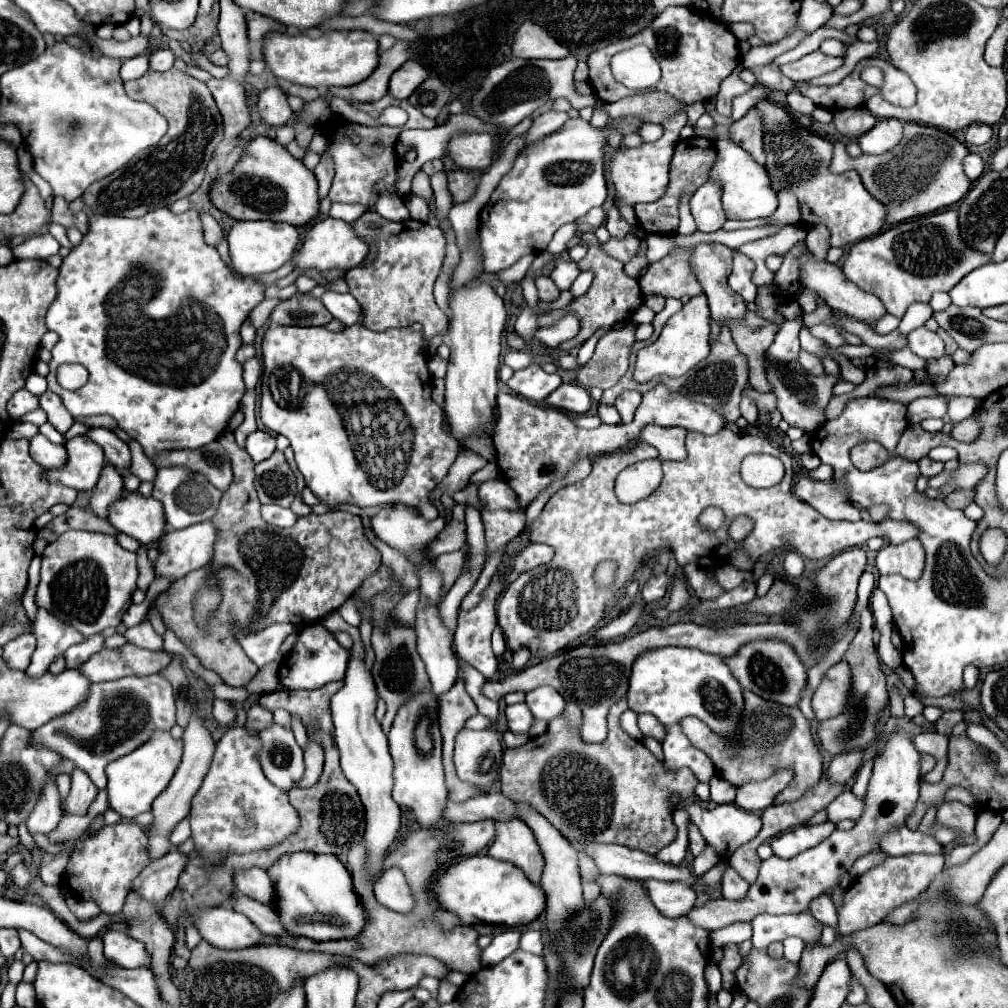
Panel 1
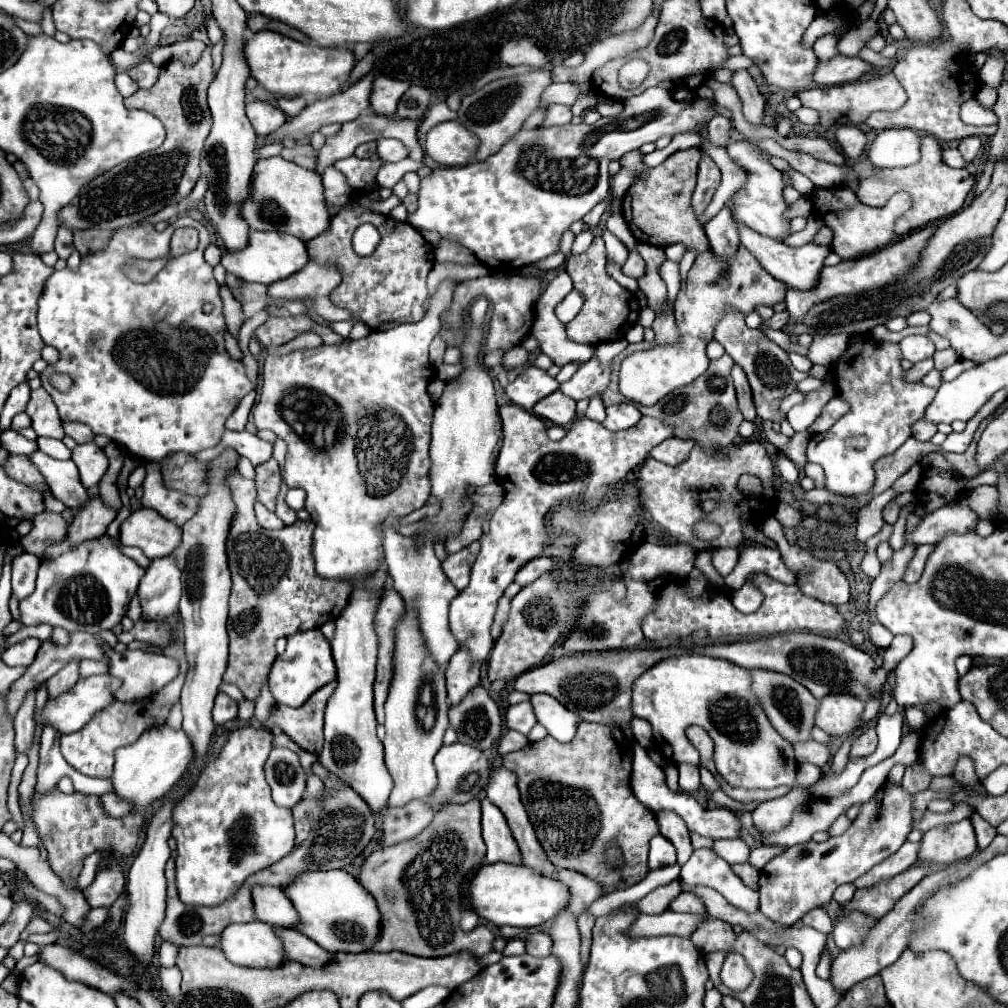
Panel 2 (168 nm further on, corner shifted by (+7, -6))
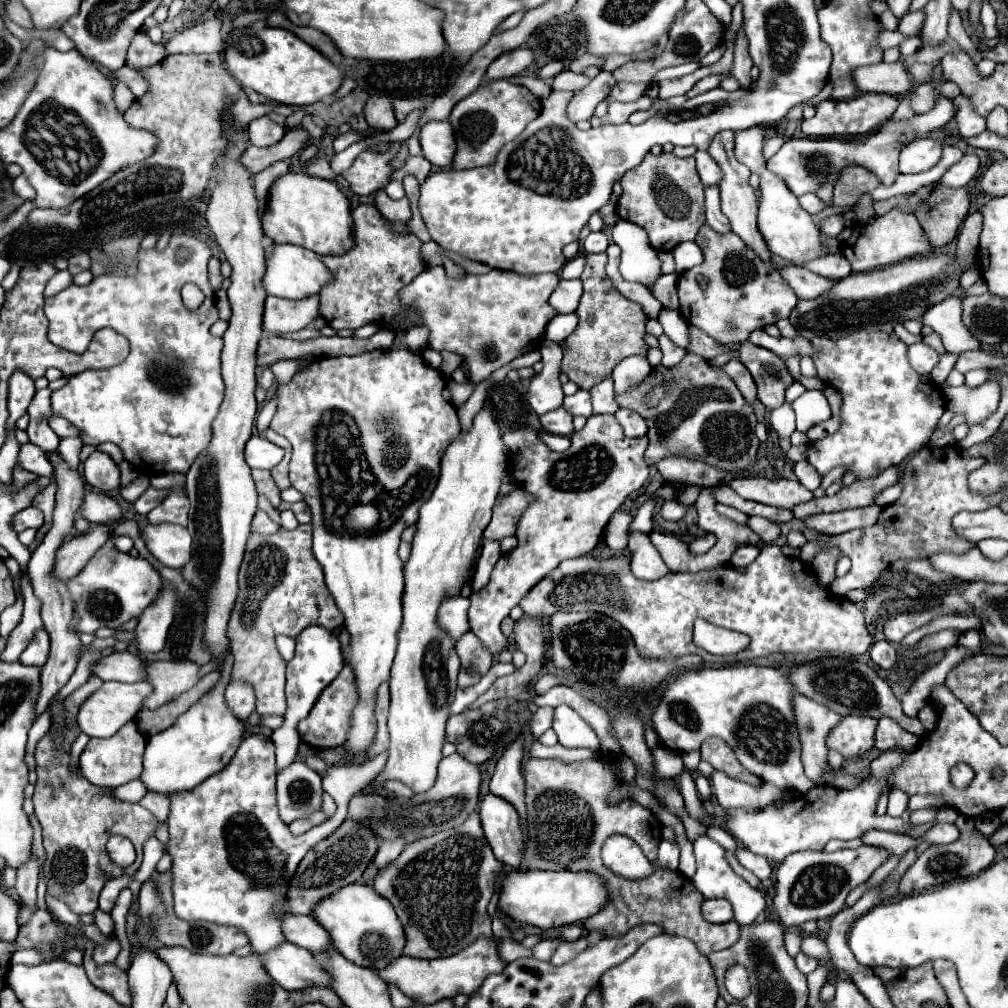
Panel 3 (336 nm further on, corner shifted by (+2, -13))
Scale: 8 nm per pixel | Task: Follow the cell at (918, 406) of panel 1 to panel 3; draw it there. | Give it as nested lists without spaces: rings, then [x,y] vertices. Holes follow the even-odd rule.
[[[984,382],[980,388],[946,388],[944,392],[948,408],[954,414],[964,414],[968,418],[968,424],[986,420],[990,414],[996,412],[1000,402],[1000,386],[996,386],[994,382]]]

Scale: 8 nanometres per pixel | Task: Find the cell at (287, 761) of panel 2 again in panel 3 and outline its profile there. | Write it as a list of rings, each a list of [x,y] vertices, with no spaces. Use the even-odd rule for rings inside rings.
[[[296,760],[278,774],[276,800],[282,822],[290,824],[296,818],[304,818],[322,808],[322,778],[304,762]]]

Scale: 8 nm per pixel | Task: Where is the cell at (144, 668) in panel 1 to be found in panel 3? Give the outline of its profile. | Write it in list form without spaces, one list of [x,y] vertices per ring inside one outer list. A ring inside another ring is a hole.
[[[170,660],[148,664],[148,682],[154,684],[154,692],[146,698],[144,708],[156,710],[180,694],[198,684],[200,666],[190,660]]]

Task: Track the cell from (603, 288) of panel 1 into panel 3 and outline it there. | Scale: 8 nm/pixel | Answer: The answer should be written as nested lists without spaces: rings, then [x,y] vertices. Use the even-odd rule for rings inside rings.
[[[588,254],[586,268],[582,274],[584,294],[580,300],[580,306],[576,310],[578,326],[576,330],[562,342],[564,344],[564,360],[562,360],[562,372],[570,376],[572,382],[578,384],[582,390],[590,390],[598,382],[602,382],[606,376],[612,374],[612,368],[624,360],[626,356],[646,356],[648,346],[644,342],[646,336],[646,322],[648,316],[644,314],[640,304],[634,304],[626,300],[612,284],[612,280],[606,276],[606,254]]]

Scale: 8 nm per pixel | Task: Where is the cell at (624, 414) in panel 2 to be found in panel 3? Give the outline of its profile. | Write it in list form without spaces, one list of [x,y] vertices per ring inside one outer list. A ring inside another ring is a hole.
[[[620,408],[616,412],[616,420],[624,428],[624,434],[630,436],[630,438],[640,438],[640,436],[646,436],[646,432],[648,432],[646,420],[642,416],[638,416],[636,412],[632,412],[632,410]]]

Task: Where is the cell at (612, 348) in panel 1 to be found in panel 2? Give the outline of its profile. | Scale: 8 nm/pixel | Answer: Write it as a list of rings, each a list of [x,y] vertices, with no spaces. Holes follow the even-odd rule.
[[[591,357],[579,367],[579,371],[569,381],[561,383],[559,389],[571,399],[579,401],[589,399],[593,395],[603,395],[605,389],[609,387],[609,379],[611,379],[611,367],[605,369],[597,361],[597,357]]]

